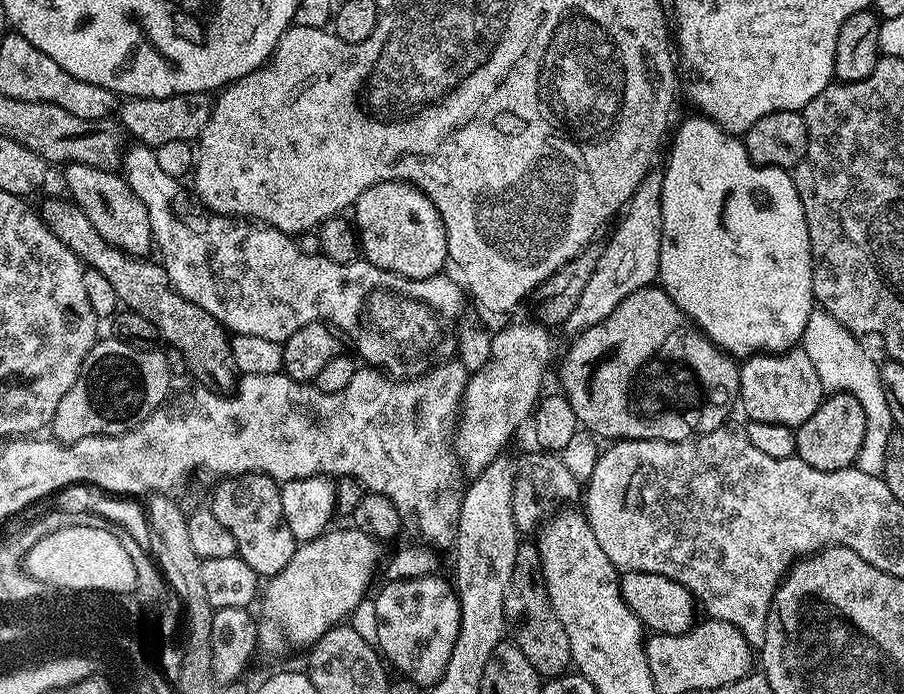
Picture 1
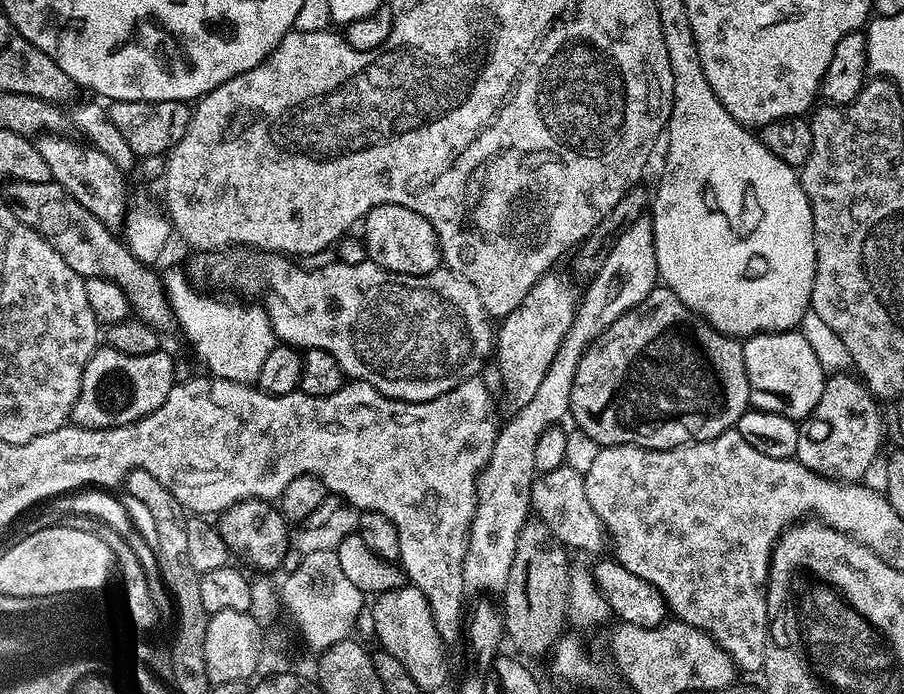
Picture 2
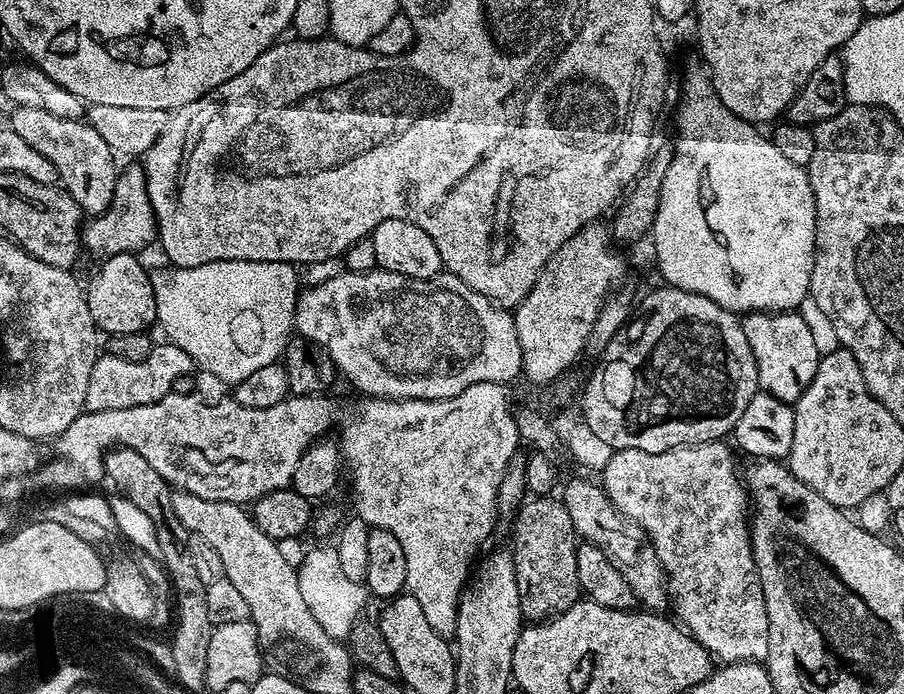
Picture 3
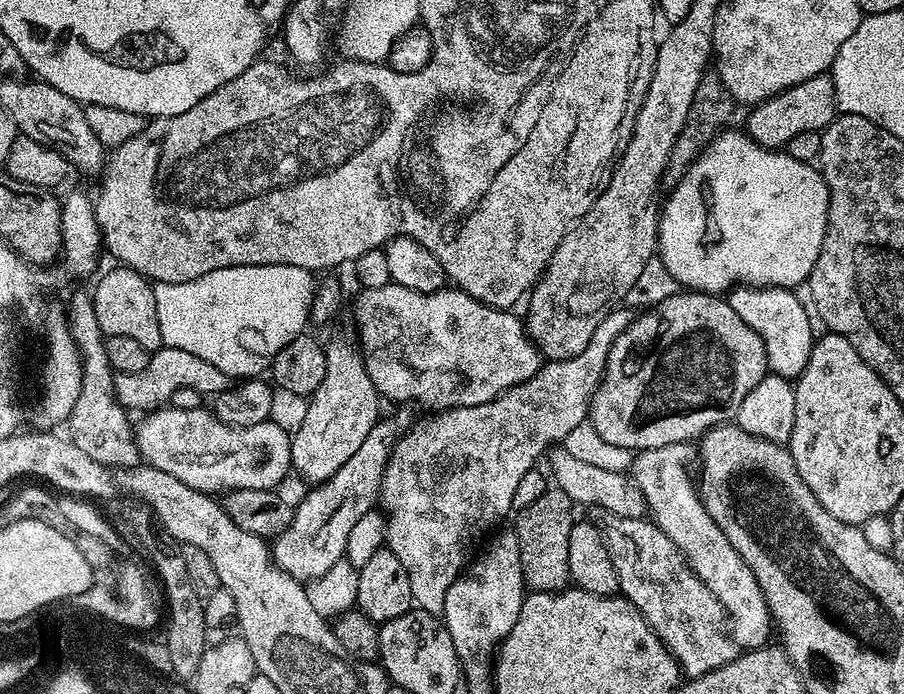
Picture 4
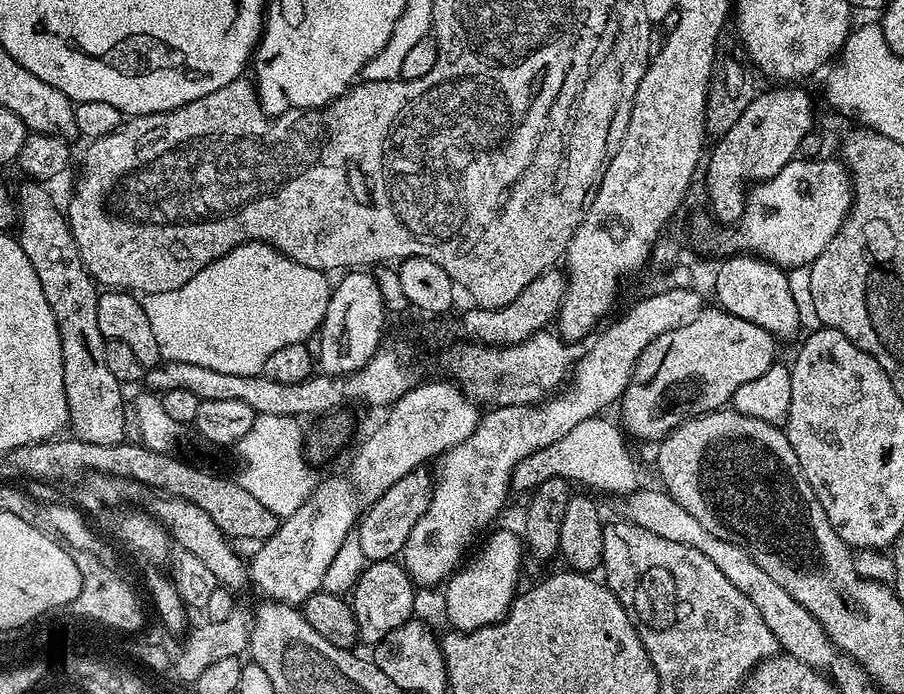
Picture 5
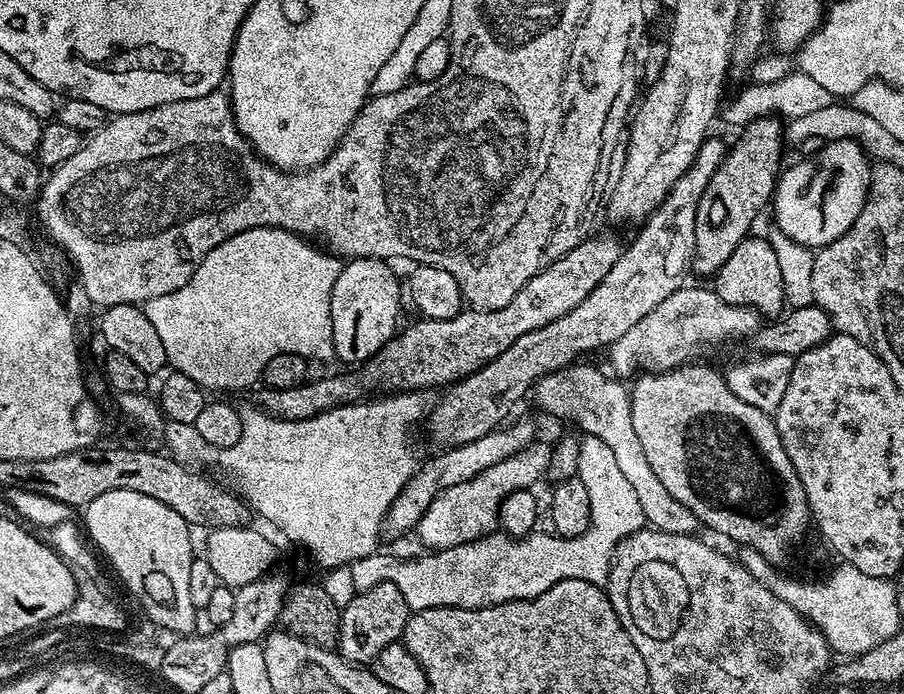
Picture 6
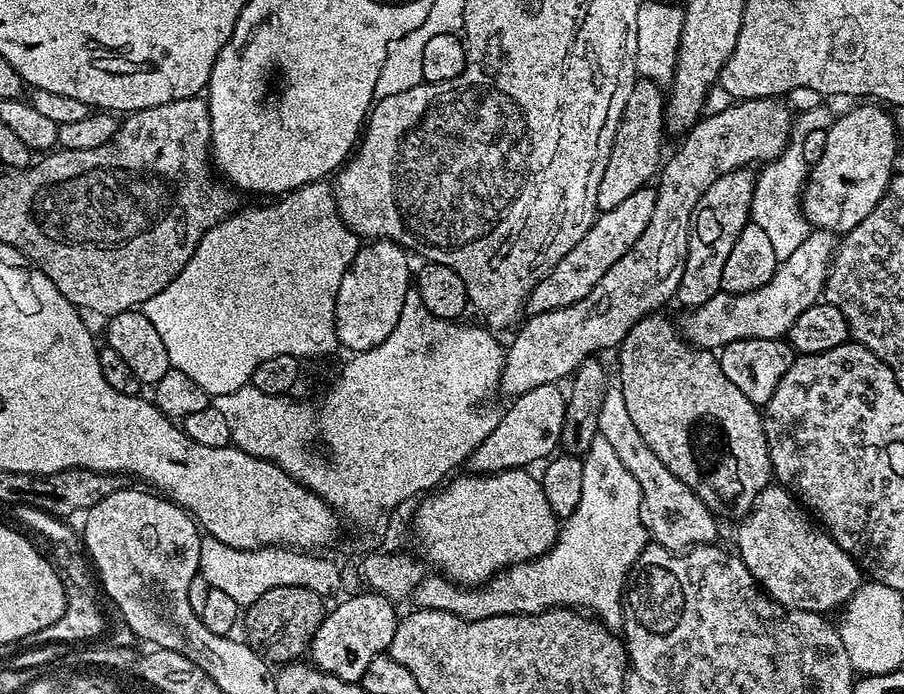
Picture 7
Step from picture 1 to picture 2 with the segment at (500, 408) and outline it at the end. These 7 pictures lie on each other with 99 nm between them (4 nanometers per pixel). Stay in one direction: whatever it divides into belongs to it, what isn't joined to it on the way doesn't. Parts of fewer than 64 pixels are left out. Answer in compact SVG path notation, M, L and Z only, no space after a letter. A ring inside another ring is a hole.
M553 270L544 273L534 282L520 305L499 321L494 336L494 360L502 372L504 396L512 406L525 404L534 398L542 378L546 378L546 370L550 370L550 362L554 362L554 354L558 354L558 348L576 317L582 292L579 287L576 289L577 281L565 272Z

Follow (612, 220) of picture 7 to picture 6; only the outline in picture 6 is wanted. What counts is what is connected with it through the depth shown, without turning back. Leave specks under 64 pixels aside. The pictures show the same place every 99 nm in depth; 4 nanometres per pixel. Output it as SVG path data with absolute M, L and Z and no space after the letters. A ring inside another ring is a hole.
M608 232L601 236L589 235L562 258L546 266L546 270L534 274L534 278L530 278L530 282L526 282L526 286L522 286L522 290L518 290L506 306L498 310L461 310L454 314L454 318L441 320L416 318L413 324L405 328L403 325L402 330L390 337L382 350L378 350L378 354L355 370L344 370L341 376L324 376L321 380L312 378L286 390L269 388L261 391L259 407L283 420L305 420L339 404L355 404L385 390L429 390L451 386L457 380L473 376L482 366L498 358L502 350L510 350L522 334L542 330L542 326L550 326L550 322L562 318L562 314L570 314L570 310L577 308L591 294L594 286L610 274L610 266L618 262L624 250L625 245L620 244L619 238Z

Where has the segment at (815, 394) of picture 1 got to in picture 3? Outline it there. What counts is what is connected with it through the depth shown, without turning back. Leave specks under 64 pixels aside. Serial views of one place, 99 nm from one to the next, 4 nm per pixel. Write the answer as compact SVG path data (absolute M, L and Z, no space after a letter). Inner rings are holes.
M799 311L750 312L740 320L740 325L746 334L746 342L750 342L750 350L754 350L760 388L782 402L795 405L798 397L810 386L821 357Z

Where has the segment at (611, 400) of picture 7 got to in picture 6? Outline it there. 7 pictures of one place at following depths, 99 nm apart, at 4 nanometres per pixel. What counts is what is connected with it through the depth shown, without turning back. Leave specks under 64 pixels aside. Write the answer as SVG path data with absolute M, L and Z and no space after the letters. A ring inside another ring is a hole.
M573 362L567 368L560 368L557 372L543 376L534 385L537 406L552 416L573 420L574 423L580 424L581 433L602 438L602 442L610 446L622 474L629 480L630 486L634 486L634 494L638 494L642 514L651 527L658 528L661 532L683 536L695 533L698 528L696 515L682 502L678 502L678 498L674 498L670 490L666 490L666 486L662 486L658 474L654 474L650 462L646 462L646 453L638 443L638 434L634 430L632 397L629 389L625 385L623 388L620 385L623 383L613 378L607 371L599 372L594 365L584 363L588 362Z

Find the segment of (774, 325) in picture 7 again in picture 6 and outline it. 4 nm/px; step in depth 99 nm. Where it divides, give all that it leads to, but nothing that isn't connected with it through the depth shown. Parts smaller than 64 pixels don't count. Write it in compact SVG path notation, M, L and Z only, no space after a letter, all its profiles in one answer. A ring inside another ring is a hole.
M685 286L674 290L670 298L658 302L658 306L654 306L654 310L650 310L642 322L637 322L632 329L626 330L626 334L622 334L622 338L618 338L618 342L611 344L606 355L612 363L611 371L617 377L632 378L645 367L643 364L647 360L656 370L675 368L695 357L692 355L707 344L720 344L723 340L736 340L739 336L751 337L761 324L762 317L755 308L722 302L722 298L718 298L711 287Z

